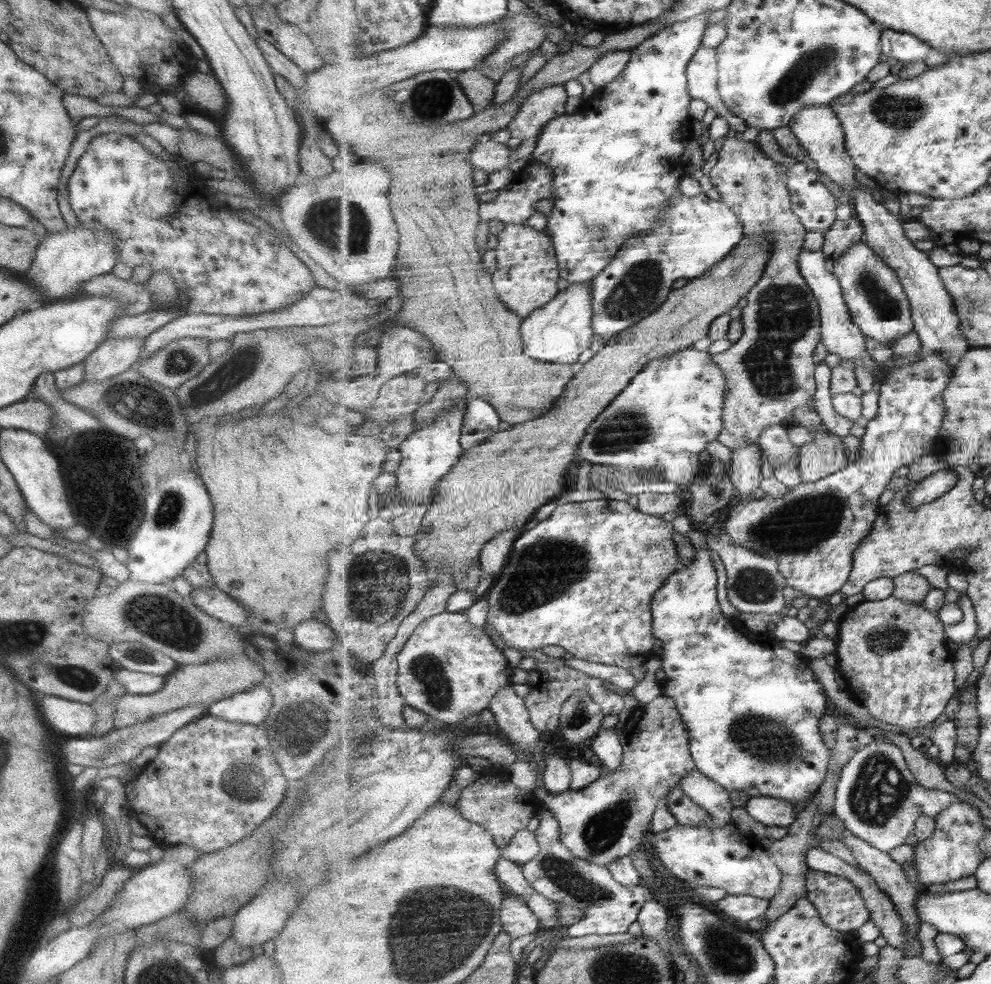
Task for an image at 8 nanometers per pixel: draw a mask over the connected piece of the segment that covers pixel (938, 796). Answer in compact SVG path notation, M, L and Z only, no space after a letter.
M871 739L868 744L864 744L859 752L855 754L855 757L843 767L835 796L834 815L845 824L845 827L853 835L886 853L895 850L901 844L905 844L907 836L915 833L917 820L921 816L937 818L947 807L950 807L951 803L960 803L962 801L952 792L931 790L921 786L909 769L899 746L889 743L889 740L882 739Z

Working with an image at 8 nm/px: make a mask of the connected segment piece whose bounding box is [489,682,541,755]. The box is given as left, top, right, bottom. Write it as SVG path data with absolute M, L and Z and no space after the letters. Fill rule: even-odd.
M509 682L491 703L498 727L521 755L529 755L541 742L541 732L531 723L526 700L517 696Z

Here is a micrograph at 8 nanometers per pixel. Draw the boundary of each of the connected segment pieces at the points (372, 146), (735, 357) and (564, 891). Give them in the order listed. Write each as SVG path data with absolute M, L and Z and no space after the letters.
M665 12L657 19L648 20L621 33L607 35L606 39L595 48L572 42L571 48L566 53L549 57L546 64L527 81L510 102L499 106L491 104L485 109L476 111L469 120L444 124L437 128L415 124L402 115L402 104L397 104L392 99L388 87L375 90L369 95L353 97L349 106L341 105L328 119L322 120L324 130L333 137L335 144L340 144L341 147L349 144L353 148L353 161L381 162L393 175L391 209L394 211L394 218L401 234L399 266L395 270L395 278L399 280L400 292L405 298L403 307L395 315L395 319L401 326L415 329L431 340L438 351L439 359L450 364L455 376L467 383L470 390L469 398L490 402L502 420L511 426L542 417L546 412L553 410L566 391L571 378L575 376L575 370L569 364L543 363L527 356L522 335L524 317L506 307L495 290L494 274L488 274L485 263L481 262L483 254L475 246L477 224L481 222L480 193L479 188L475 188L475 165L469 159L478 144L475 140L481 134L508 128L508 124L517 116L520 104L533 91L541 90L543 87L563 85L567 80L577 79L577 76L588 72L607 53L631 50L649 40L668 20L667 14L668 12Z
M724 136L722 142L722 147L718 153L718 162L711 169L709 174L710 181L712 182L714 188L718 191L718 194L722 198L722 202L727 204L728 208L735 212L735 215L743 222L743 227L745 227L745 237L747 239L769 239L771 241L771 255L769 264L767 264L767 270L763 274L762 280L757 284L753 289L747 294L747 305L743 307L742 321L744 324L744 333L743 337L734 345L732 345L727 351L720 354L711 355L711 358L725 371L727 377L727 392L725 399L725 410L723 413L724 427L719 435L718 441L721 444L724 444L727 448L731 450L739 450L748 444L758 444L760 441L761 435L764 433L766 428L771 426L781 426L783 420L787 420L788 417L791 417L793 412L799 408L799 406L808 407L808 404L813 400L815 396L815 390L817 390L817 382L815 382L815 350L819 346L819 342L822 341L822 322L821 322L821 313L819 310L820 304L815 296L815 293L812 291L812 288L802 274L802 268L799 263L799 257L804 250L806 235L808 234L807 229L803 222L799 221L799 216L795 215L795 210L793 202L791 201L790 189L786 185L786 176L784 176L784 165L774 162L769 159L767 156L763 155L763 152L759 149L757 142L753 141L744 141L743 139L737 140L735 138L728 138Z
M547 809L543 813L536 836L541 850L531 862L523 864L524 875L529 884L545 898L583 912L584 917L579 922L568 926L569 937L626 933L629 926L638 920L647 901L654 899L651 890L645 886L625 886L615 880L608 867L579 858L569 851L562 843L561 824L552 810Z

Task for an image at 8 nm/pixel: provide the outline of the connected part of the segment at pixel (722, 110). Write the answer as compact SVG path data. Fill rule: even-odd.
M702 45L687 67L690 95L705 100L710 108L715 108L721 118L731 122L731 128L735 128L737 132L745 132L749 127L747 122L735 116L718 93L718 74L718 50Z

